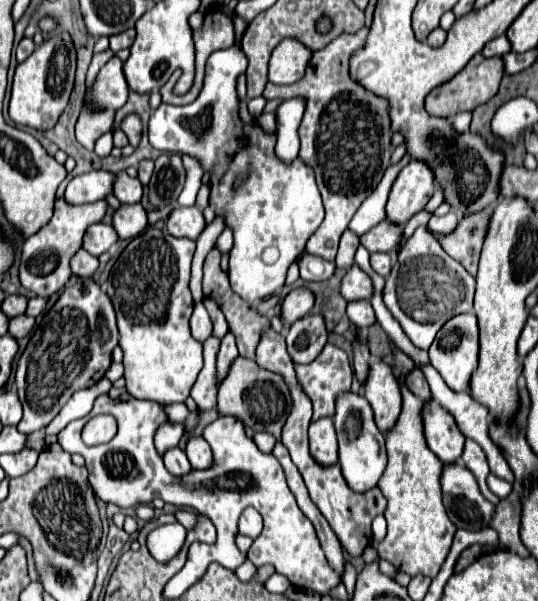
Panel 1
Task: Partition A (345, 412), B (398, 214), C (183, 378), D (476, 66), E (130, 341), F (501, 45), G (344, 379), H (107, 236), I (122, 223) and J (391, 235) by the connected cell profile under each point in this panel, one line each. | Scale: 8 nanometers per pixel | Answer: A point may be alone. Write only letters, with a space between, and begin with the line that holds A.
A
B
C E
D
F
G
H
I
J

